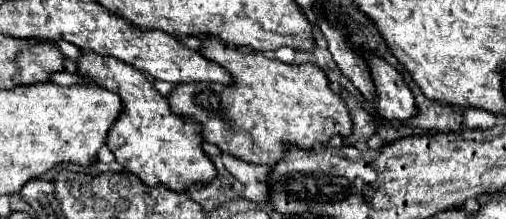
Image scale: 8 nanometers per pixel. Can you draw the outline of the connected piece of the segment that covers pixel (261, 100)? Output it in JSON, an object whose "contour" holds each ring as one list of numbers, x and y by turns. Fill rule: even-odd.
{"contour":[[213,38,203,40,201,54,229,70,233,84,179,84,167,100,175,114,201,122,203,140,215,144,221,152,249,164,275,166,287,146,311,150,317,144,327,144,333,136,351,136,353,122,349,108,343,98,329,88,329,80,319,66,285,64,269,60,259,52,243,54]]}

